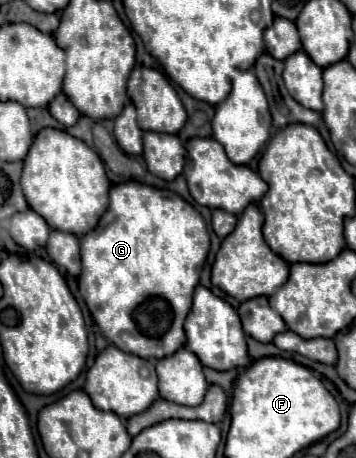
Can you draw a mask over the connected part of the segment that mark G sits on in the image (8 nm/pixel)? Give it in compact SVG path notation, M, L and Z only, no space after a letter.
M136 181L114 185L110 189L110 207L106 215L96 229L80 239L82 273L78 277L78 287L104 337L118 349L142 359L162 359L184 347L184 319L190 313L192 293L200 281L208 251L210 237L206 221L182 197Z

